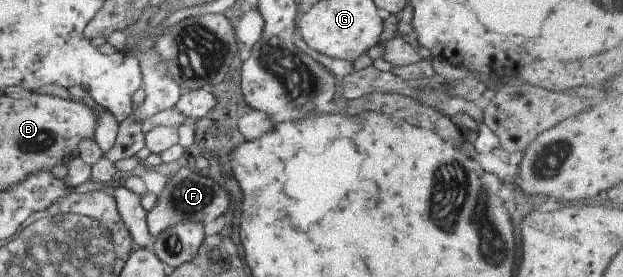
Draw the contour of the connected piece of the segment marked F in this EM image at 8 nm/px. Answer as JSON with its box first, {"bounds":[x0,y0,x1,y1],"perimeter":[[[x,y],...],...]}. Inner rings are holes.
{"bounds":[146,167,229,239],"perimeter":[[[180,167],[177,172],[171,174],[168,183],[157,195],[155,206],[146,212],[146,227],[153,239],[168,226],[173,226],[177,222],[185,222],[185,219],[201,224],[213,222],[217,216],[221,216],[225,212],[227,204],[229,204],[227,192],[219,184],[215,184],[213,180],[200,173]]]}

